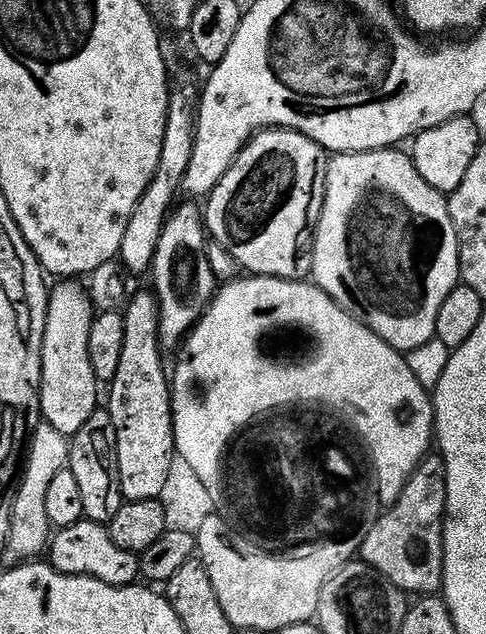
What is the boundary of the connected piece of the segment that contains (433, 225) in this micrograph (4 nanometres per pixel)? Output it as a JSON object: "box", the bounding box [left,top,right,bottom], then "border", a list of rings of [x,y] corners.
{"box":[310,146,460,354],"border":[[[392,146],[364,152],[337,152],[328,159],[323,205],[311,247],[310,279],[333,302],[369,326],[373,334],[406,354],[435,335],[437,310],[441,310],[445,294],[460,283],[459,247],[446,195],[429,186],[417,174],[410,155],[399,150]]]}

